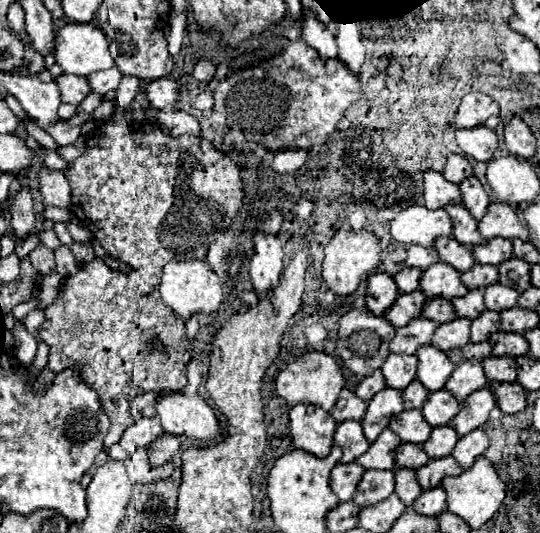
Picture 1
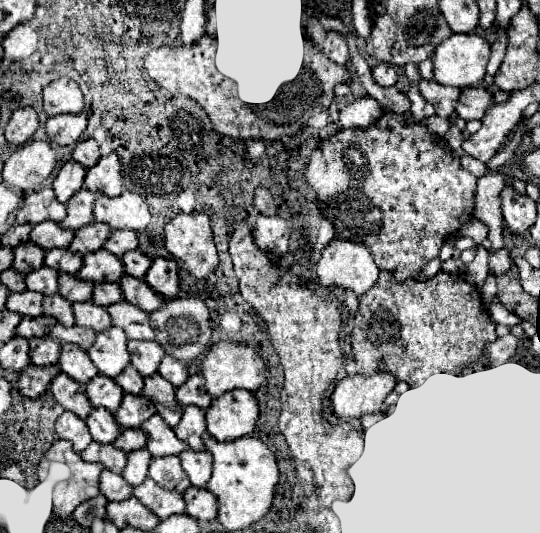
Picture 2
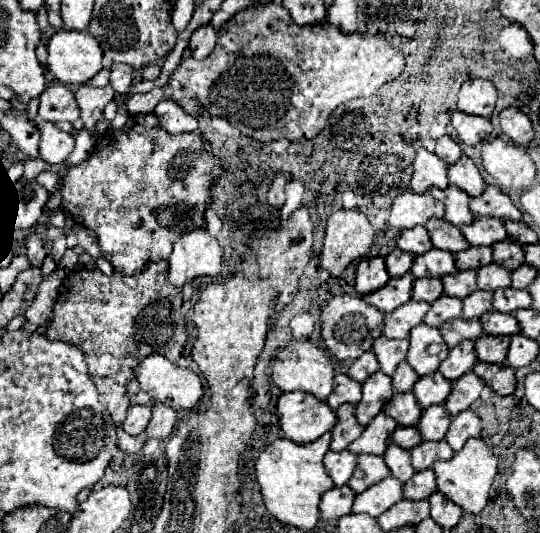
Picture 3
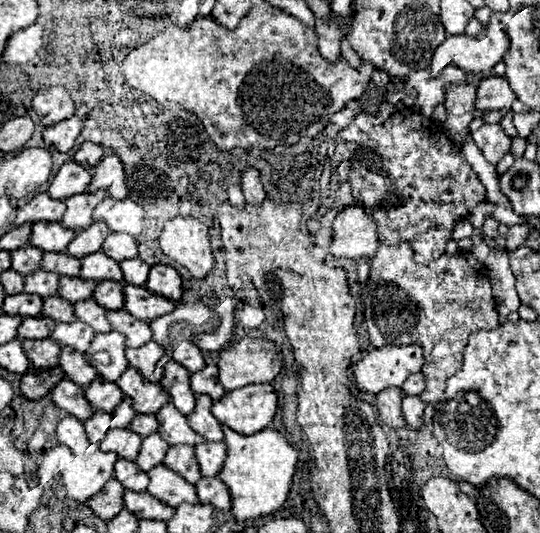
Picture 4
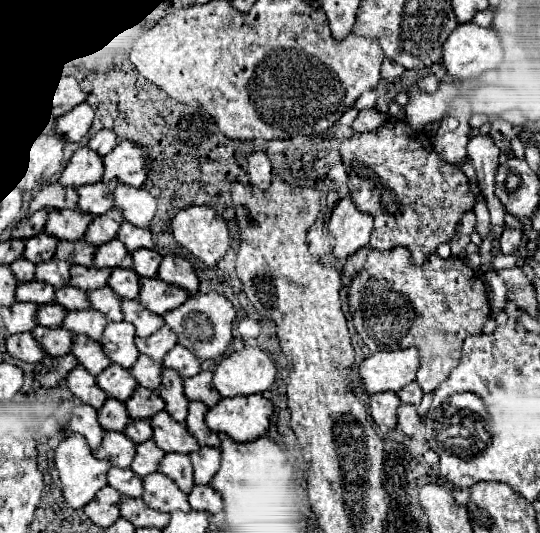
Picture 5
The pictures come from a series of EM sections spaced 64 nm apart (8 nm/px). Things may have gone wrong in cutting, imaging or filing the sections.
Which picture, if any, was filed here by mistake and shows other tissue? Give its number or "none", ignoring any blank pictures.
none

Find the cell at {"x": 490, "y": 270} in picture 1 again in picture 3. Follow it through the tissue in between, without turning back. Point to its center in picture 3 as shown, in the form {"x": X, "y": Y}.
{"x": 475, "y": 256}

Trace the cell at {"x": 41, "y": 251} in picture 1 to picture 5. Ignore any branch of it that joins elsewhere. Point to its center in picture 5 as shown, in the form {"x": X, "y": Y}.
{"x": 511, "y": 241}

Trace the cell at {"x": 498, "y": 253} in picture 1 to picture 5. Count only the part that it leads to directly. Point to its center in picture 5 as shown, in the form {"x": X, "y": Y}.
{"x": 70, "y": 225}

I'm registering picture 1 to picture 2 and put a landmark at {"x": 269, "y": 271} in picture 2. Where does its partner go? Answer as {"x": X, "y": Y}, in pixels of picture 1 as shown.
{"x": 271, "y": 284}

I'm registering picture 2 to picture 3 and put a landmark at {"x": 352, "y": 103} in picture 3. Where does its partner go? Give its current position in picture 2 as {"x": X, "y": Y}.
{"x": 187, "y": 103}

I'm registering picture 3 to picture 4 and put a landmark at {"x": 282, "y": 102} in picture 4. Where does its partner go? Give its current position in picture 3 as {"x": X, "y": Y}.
{"x": 248, "y": 93}

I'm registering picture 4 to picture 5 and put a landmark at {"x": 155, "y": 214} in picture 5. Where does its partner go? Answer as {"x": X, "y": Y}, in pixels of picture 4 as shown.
{"x": 146, "y": 223}

